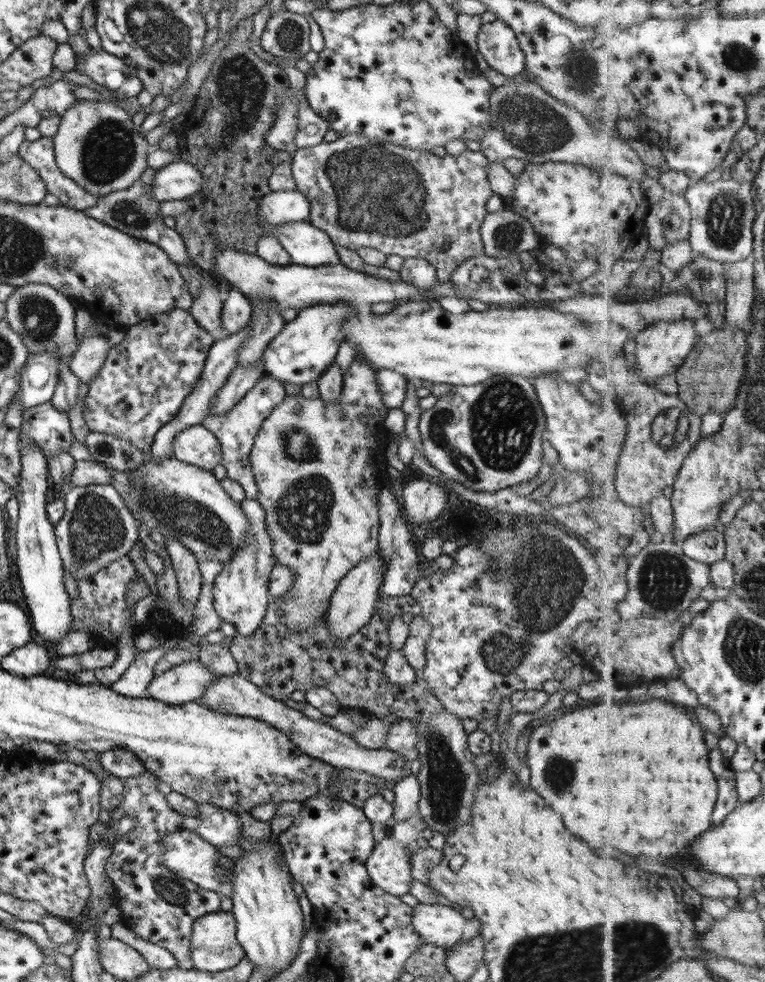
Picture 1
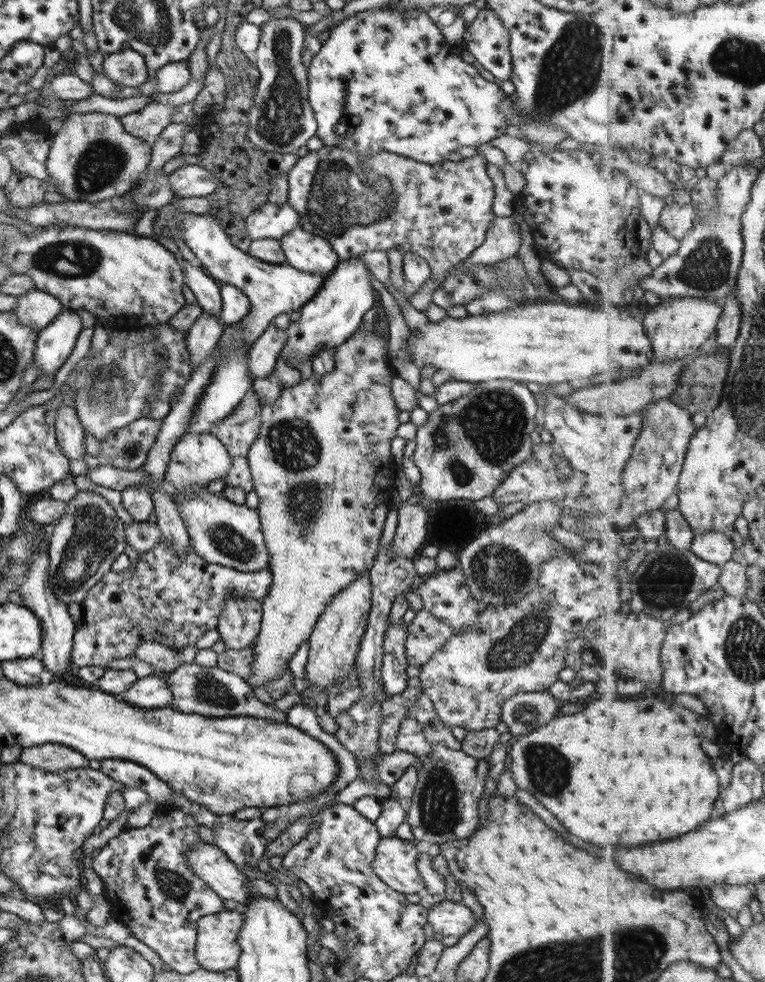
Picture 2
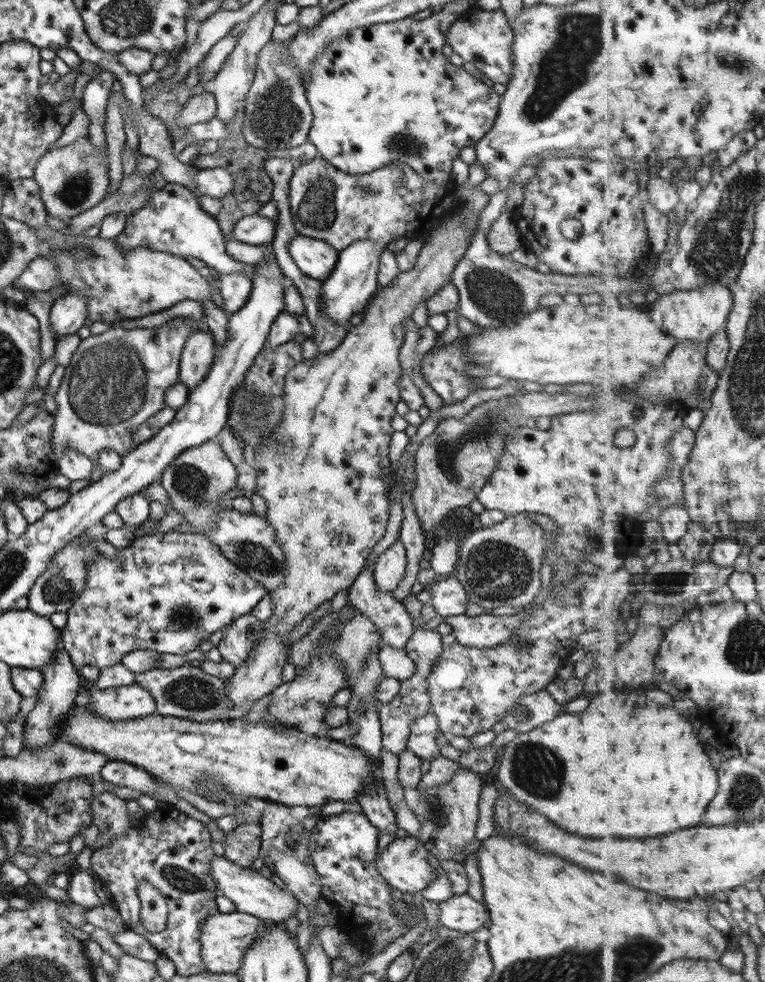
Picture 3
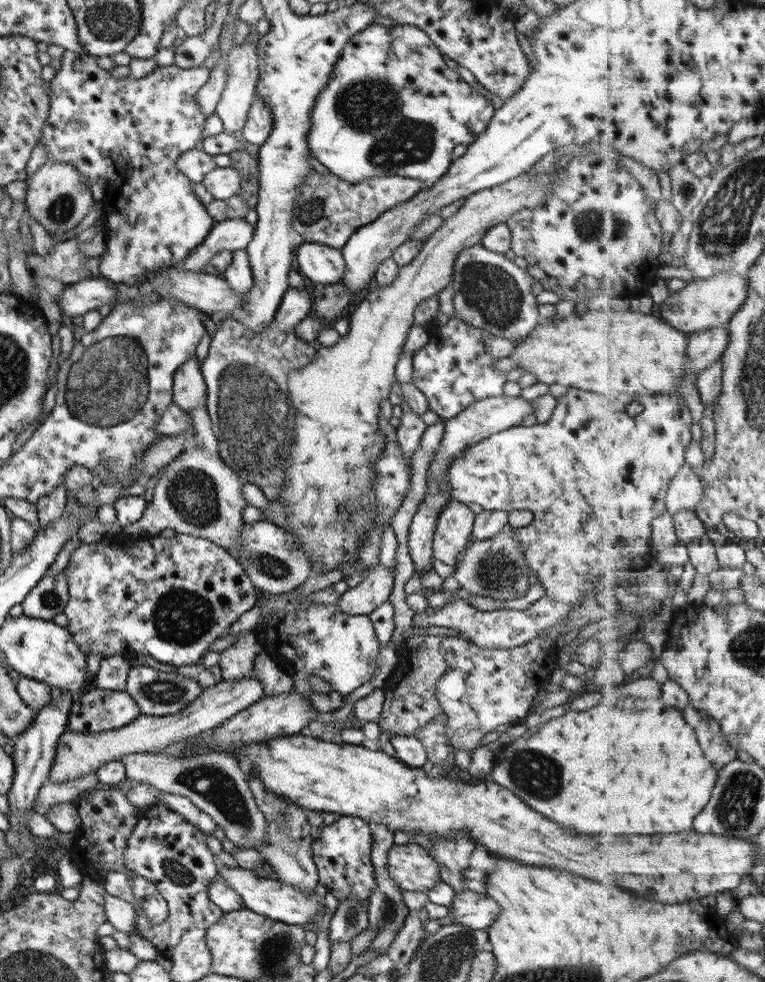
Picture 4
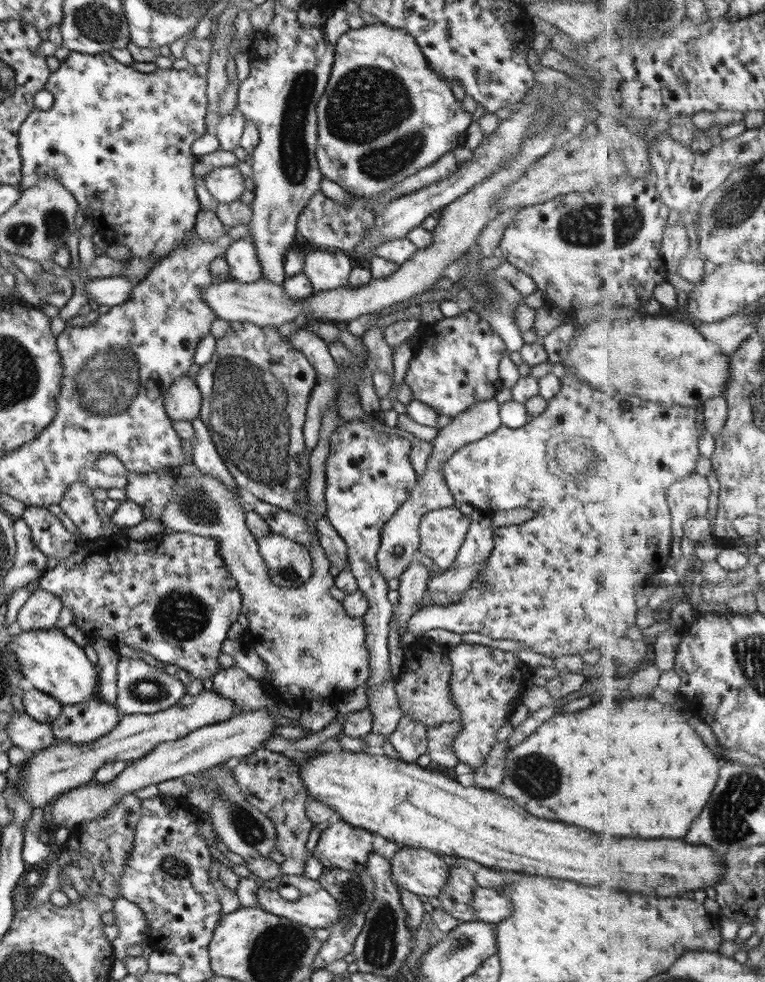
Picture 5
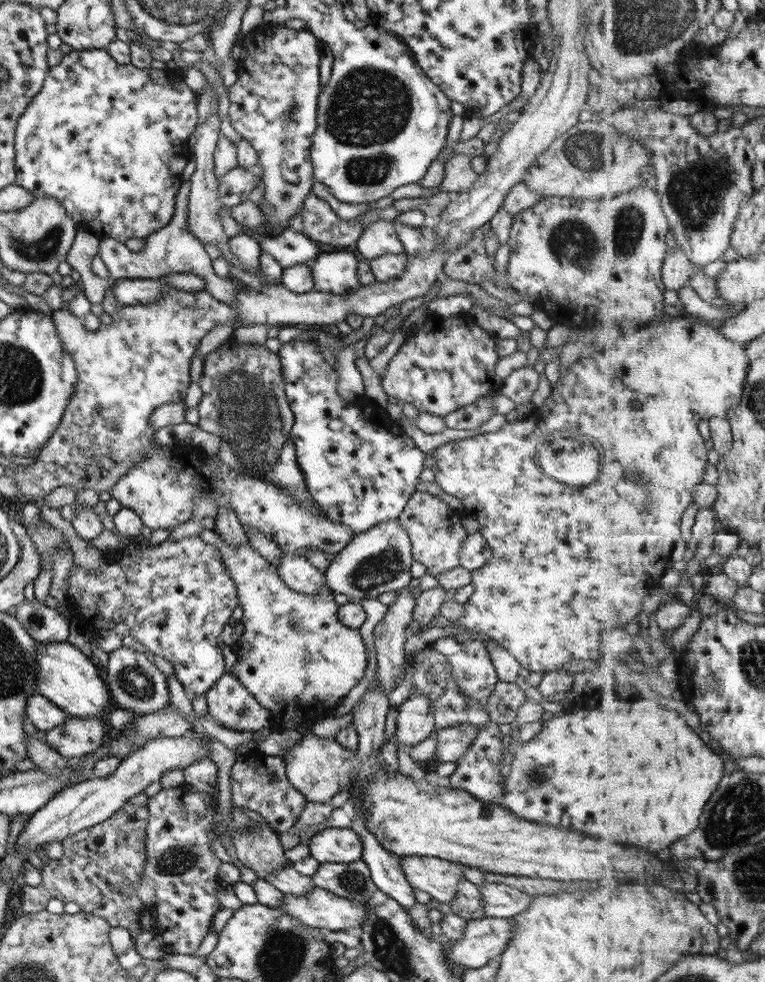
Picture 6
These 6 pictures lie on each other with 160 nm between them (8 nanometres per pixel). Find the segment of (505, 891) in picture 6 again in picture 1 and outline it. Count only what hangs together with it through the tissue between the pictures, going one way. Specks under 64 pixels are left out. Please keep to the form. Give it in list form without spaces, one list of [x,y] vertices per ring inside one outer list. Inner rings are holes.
[[[417,904],[411,915],[411,927],[422,944],[449,950],[462,936],[466,920],[449,904]]]

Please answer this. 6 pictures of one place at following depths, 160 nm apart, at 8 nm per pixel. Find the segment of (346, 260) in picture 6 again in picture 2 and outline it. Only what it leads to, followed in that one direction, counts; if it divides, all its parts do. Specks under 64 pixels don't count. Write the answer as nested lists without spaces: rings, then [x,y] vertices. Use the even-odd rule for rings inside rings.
[[[300,227],[287,232],[279,243],[286,258],[285,263],[301,272],[328,274],[339,261],[327,241]]]

